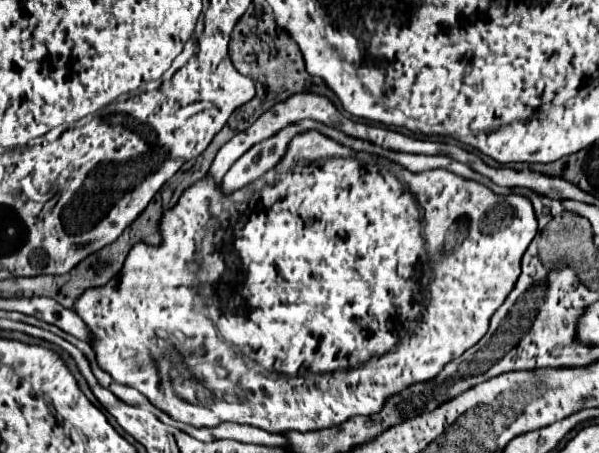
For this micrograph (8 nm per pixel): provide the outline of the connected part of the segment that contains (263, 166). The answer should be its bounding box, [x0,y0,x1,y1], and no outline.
[221,123,301,195]

